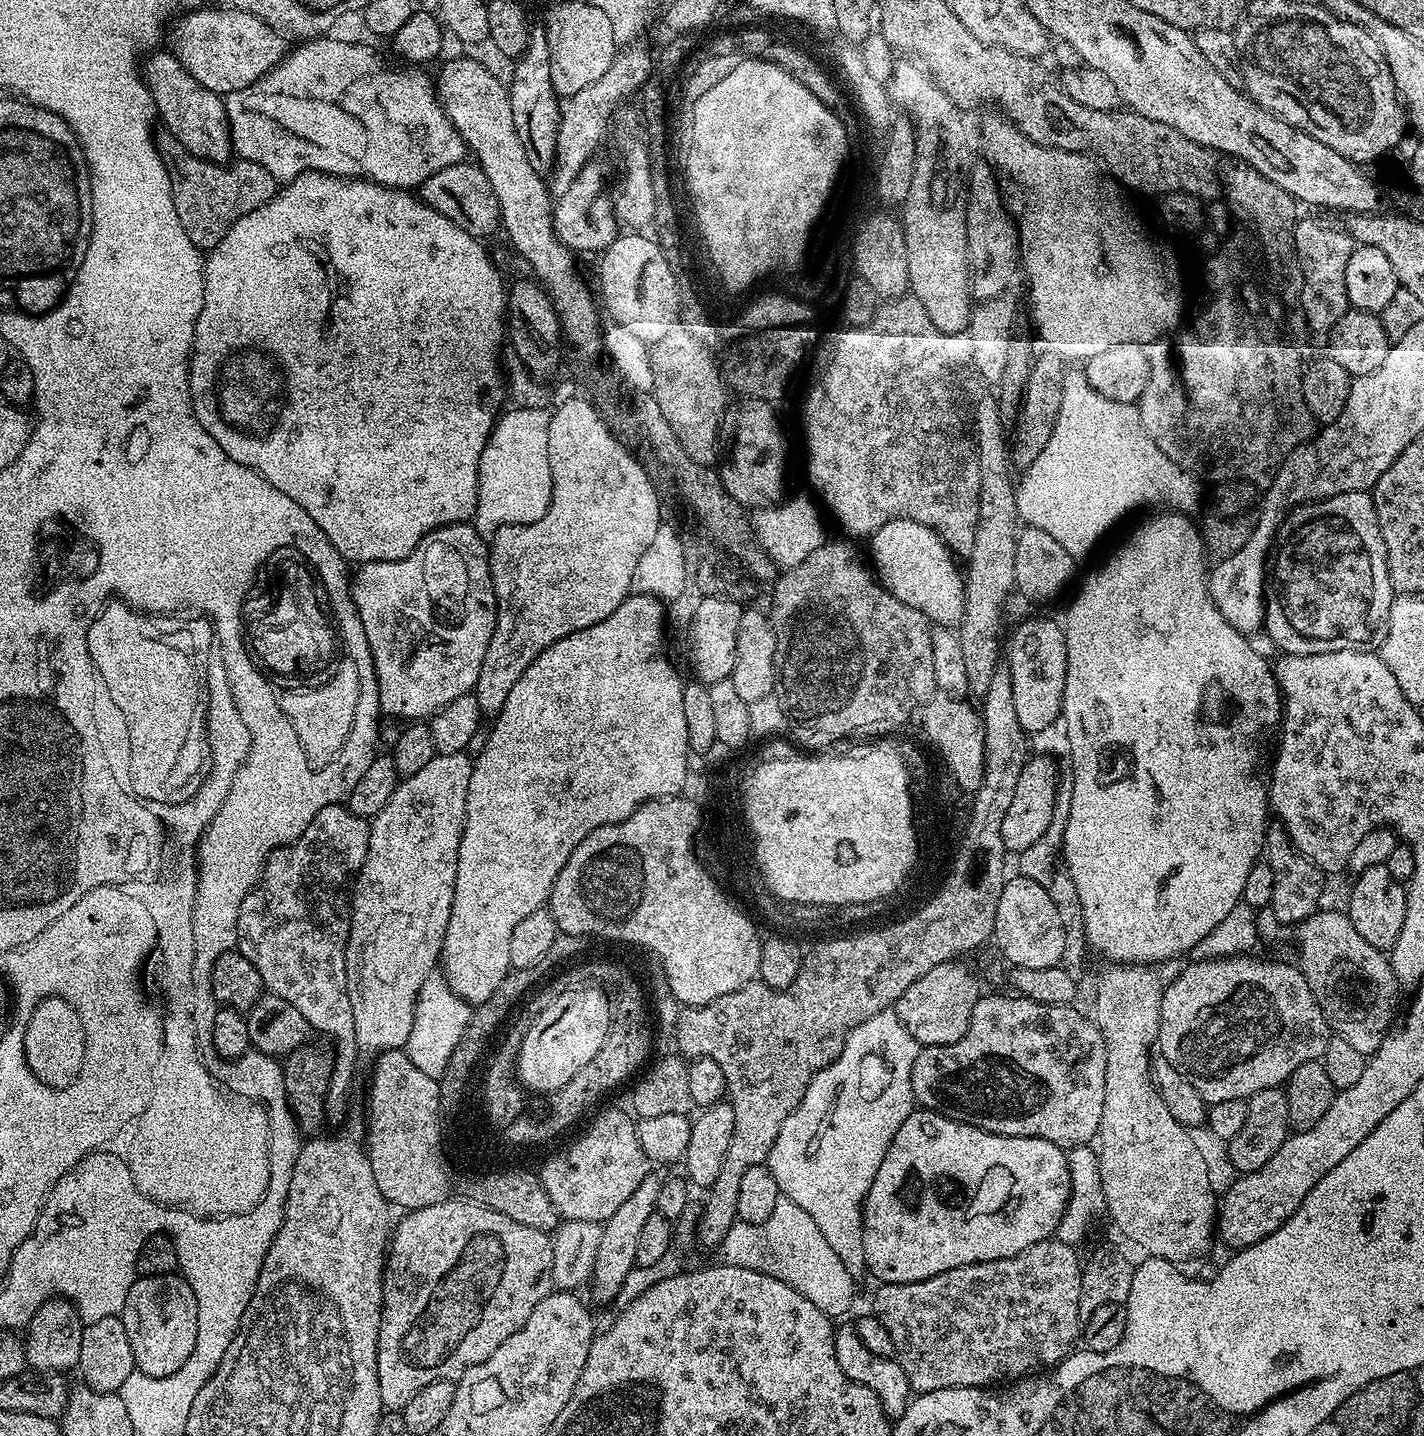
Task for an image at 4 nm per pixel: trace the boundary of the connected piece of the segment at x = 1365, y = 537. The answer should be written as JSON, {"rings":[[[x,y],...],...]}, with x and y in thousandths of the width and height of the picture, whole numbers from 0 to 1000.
{"rings":[[[946,343],[907,354],[896,370],[892,409],[888,419],[887,439],[906,457],[934,455],[940,453],[966,454],[975,441],[979,413],[966,353],[961,343]]]}

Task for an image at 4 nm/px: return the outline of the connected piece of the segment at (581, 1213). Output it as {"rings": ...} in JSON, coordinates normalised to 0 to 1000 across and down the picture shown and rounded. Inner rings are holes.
{"rings":[[[435,772],[421,774],[418,775],[416,783],[397,802],[386,806],[378,813],[381,826],[396,850],[423,853],[436,841],[437,837],[451,826],[451,820],[456,818],[456,809],[448,795],[445,778]]]}

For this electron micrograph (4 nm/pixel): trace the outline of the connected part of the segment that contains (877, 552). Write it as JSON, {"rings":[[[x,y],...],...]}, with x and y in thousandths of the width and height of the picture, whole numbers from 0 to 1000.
{"rings":[[[626,362],[611,374],[612,378],[612,392],[619,407],[631,419],[642,422],[655,435],[671,438],[677,430],[678,399],[671,392],[672,388],[647,364],[641,362]]]}

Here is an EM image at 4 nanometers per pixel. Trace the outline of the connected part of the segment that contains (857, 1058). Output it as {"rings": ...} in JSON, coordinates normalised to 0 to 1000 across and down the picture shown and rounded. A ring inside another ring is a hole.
{"rings":[[[629,703],[617,705],[617,706],[614,706],[614,709],[608,709],[608,712],[603,713],[594,723],[594,728],[591,728],[591,734],[588,734],[588,737],[586,740],[583,740],[583,742],[578,744],[570,751],[562,769],[554,776],[552,781],[549,781],[549,787],[546,787],[546,792],[544,792],[544,798],[541,801],[538,808],[539,814],[544,818],[544,823],[546,823],[550,833],[556,835],[572,848],[572,852],[574,853],[574,856],[577,857],[578,861],[580,862],[584,870],[586,870],[586,873],[588,873],[588,876],[591,877],[591,880],[594,882],[594,884],[600,890],[604,890],[604,888],[607,888],[608,886],[607,863],[605,862],[605,857],[607,856],[607,835],[610,834],[610,829],[614,823],[614,818],[617,818],[617,812],[619,812],[619,806],[622,806],[622,801],[625,798],[625,795],[628,795],[628,790],[631,790],[631,784],[633,784],[633,781],[636,781],[636,779],[642,773],[643,765],[642,765],[642,759],[640,758],[640,746],[642,745],[642,740],[645,737],[646,731],[647,728],[644,727],[643,724],[639,720],[639,717],[636,717],[636,714],[633,714],[633,712]]]}

